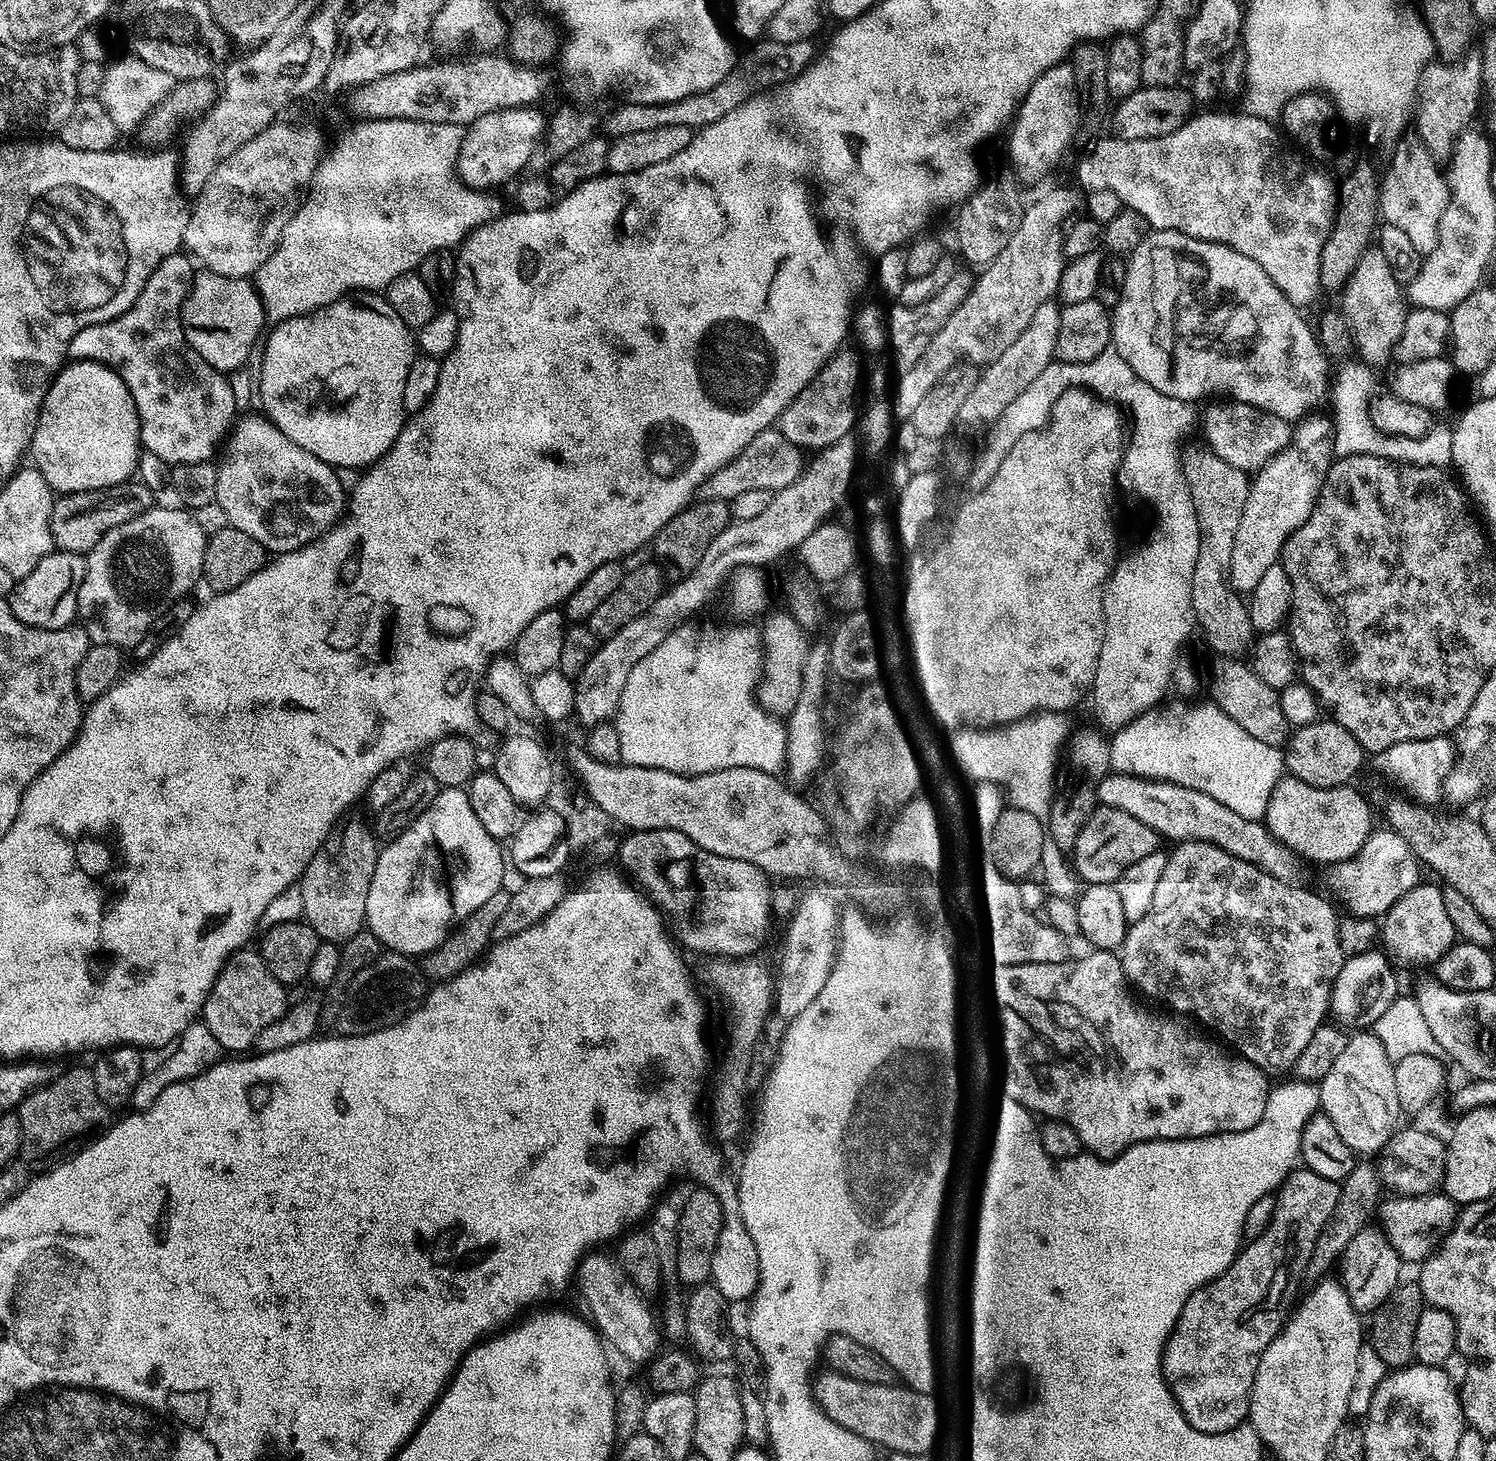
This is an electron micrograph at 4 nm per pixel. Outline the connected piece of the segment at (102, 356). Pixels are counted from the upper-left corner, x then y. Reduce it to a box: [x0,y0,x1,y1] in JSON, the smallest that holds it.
[68,254,233,466]

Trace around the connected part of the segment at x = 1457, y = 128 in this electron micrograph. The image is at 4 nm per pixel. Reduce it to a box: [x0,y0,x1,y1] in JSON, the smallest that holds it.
[1416,68,1478,162]

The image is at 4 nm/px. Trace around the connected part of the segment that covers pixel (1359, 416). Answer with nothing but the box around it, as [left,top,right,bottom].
[1330,362,1452,469]

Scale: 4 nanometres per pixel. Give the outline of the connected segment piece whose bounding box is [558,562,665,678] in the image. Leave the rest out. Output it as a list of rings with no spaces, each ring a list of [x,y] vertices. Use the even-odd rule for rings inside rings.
[[[655,562],[640,564],[637,568],[630,570],[627,569],[623,573],[618,588],[609,597],[605,598],[601,605],[586,619],[586,626],[589,629],[582,628],[586,626],[572,626],[565,631],[564,645],[558,665],[559,671],[569,678],[575,677],[590,659],[593,652],[596,651],[598,647],[596,636],[600,636],[599,638],[612,636],[620,627],[626,626],[631,619],[644,614],[662,591],[660,583],[664,580],[663,575],[665,576],[665,573],[662,571],[661,565]]]

